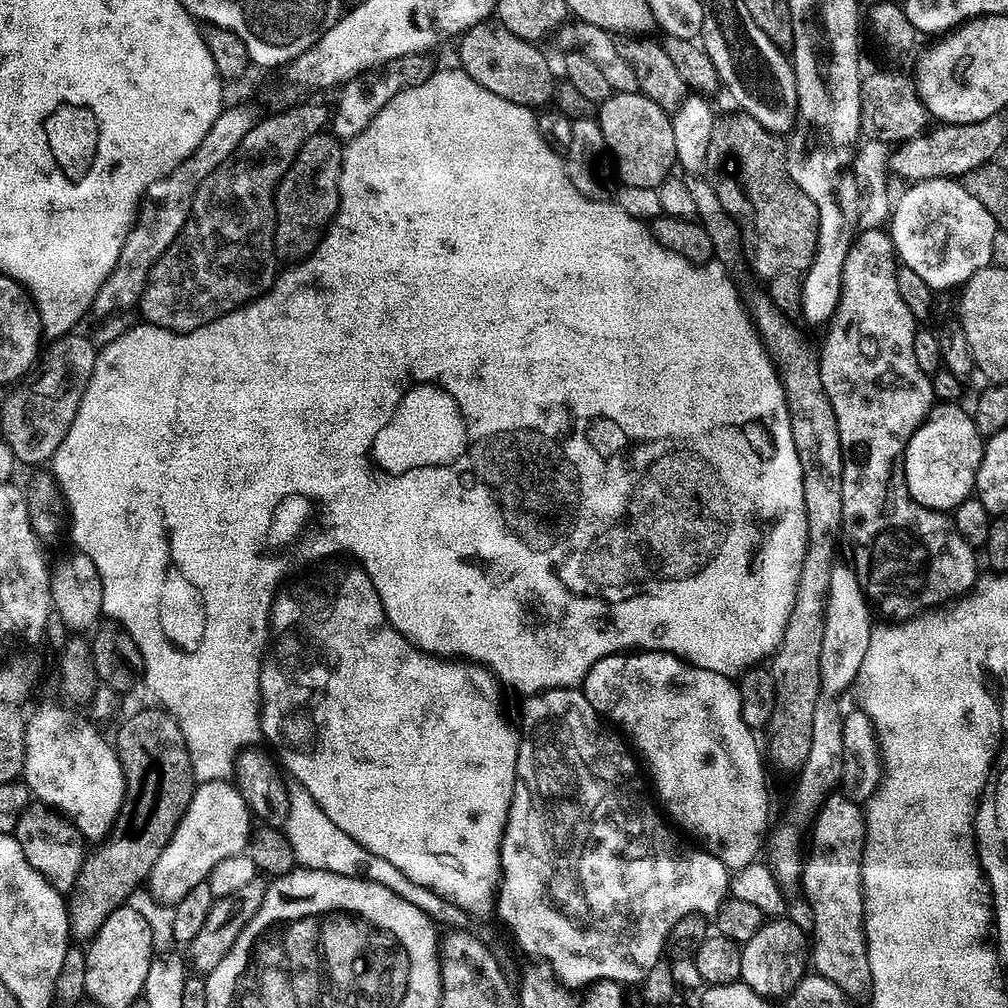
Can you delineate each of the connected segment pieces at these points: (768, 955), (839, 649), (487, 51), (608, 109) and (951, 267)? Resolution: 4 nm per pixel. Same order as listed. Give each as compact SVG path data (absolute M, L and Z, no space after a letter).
M769 919L741 947L742 970L740 980L754 990L754 993L769 998L787 998L792 995L794 986L809 971L810 968L810 938L809 935L798 928L790 919Z
M833 563L830 570L830 590L824 607L824 629L822 630L822 662L820 663L821 693L835 693L836 684L856 684L860 667L866 658L874 627L873 609L867 596L856 581L856 573L847 563Z
M492 18L480 21L466 29L458 43L461 71L467 79L484 86L489 95L529 106L536 106L549 96L552 68L543 52L538 49L541 47L533 41L511 34L499 21Z
M613 91L598 104L598 119L602 138L606 138L611 163L614 168L616 164L616 172L620 175L619 183L659 189L676 164L671 115L662 106L658 106L658 102L646 98L641 91Z
M934 178L933 180L909 183L900 197L895 197L891 205L890 235L899 263L905 268L914 270L929 290L935 288L956 288L967 284L968 279L978 270L992 264L994 234L997 226L990 210L964 188L959 179Z

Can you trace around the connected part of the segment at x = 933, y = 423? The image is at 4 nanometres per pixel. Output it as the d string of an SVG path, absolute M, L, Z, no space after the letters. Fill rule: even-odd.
M956 402L937 403L904 451L904 477L914 502L945 514L973 495L984 453L985 437L978 430L975 415L960 406Z

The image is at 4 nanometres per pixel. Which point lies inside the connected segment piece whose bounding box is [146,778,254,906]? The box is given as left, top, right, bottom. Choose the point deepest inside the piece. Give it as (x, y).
(217, 825)

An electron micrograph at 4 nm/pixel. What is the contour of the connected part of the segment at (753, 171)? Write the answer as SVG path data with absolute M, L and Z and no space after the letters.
M739 110L733 111L733 116L721 115L714 126L714 134L710 134L710 150L708 151L707 171L710 173L712 188L718 194L718 202L722 202L722 206L730 214L730 218L734 218L734 222L740 228L740 238L742 241L743 259L748 259L748 264L764 278L771 278L783 272L793 272L803 274L808 271L816 260L816 243L818 242L818 210L814 206L814 202L810 202L810 198L806 198L806 194L802 194L802 190L798 190L798 186L794 182L794 178L788 172L788 161L790 159L789 149L784 149L784 144L777 133L762 126L762 122L758 122L752 116Z

